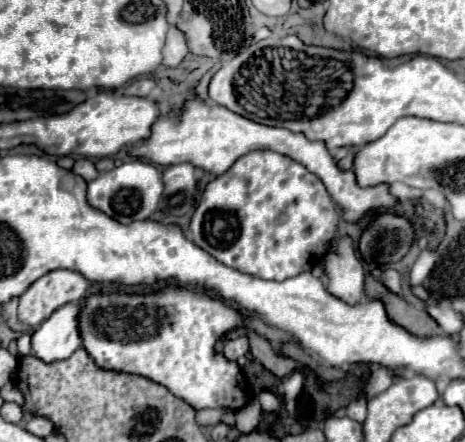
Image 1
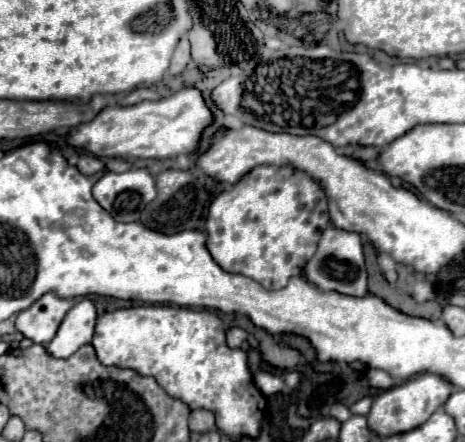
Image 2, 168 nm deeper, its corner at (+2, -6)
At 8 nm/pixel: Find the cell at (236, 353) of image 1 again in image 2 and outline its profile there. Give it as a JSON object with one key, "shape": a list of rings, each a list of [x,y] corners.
{"shape":[[[230,329],[228,335],[226,335],[228,347],[232,347],[232,349],[240,349],[242,343],[246,341],[246,337],[248,337],[248,333],[246,333],[244,329]]]}

